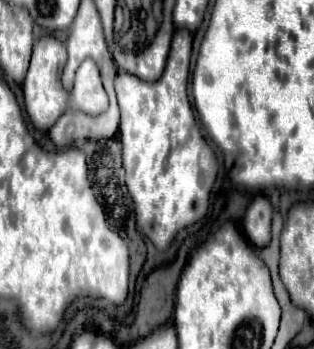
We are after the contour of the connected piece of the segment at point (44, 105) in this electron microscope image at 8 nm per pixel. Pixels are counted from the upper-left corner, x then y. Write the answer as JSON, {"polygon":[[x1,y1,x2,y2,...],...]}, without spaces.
{"polygon":[[43,35,35,41,31,65,29,65,27,77,23,81,23,93,25,93,25,107,27,107,27,113,29,113,29,119,41,131,49,129,67,107,65,91,61,87,61,71,65,67,65,59,67,59,65,43,59,41,57,37]]}

